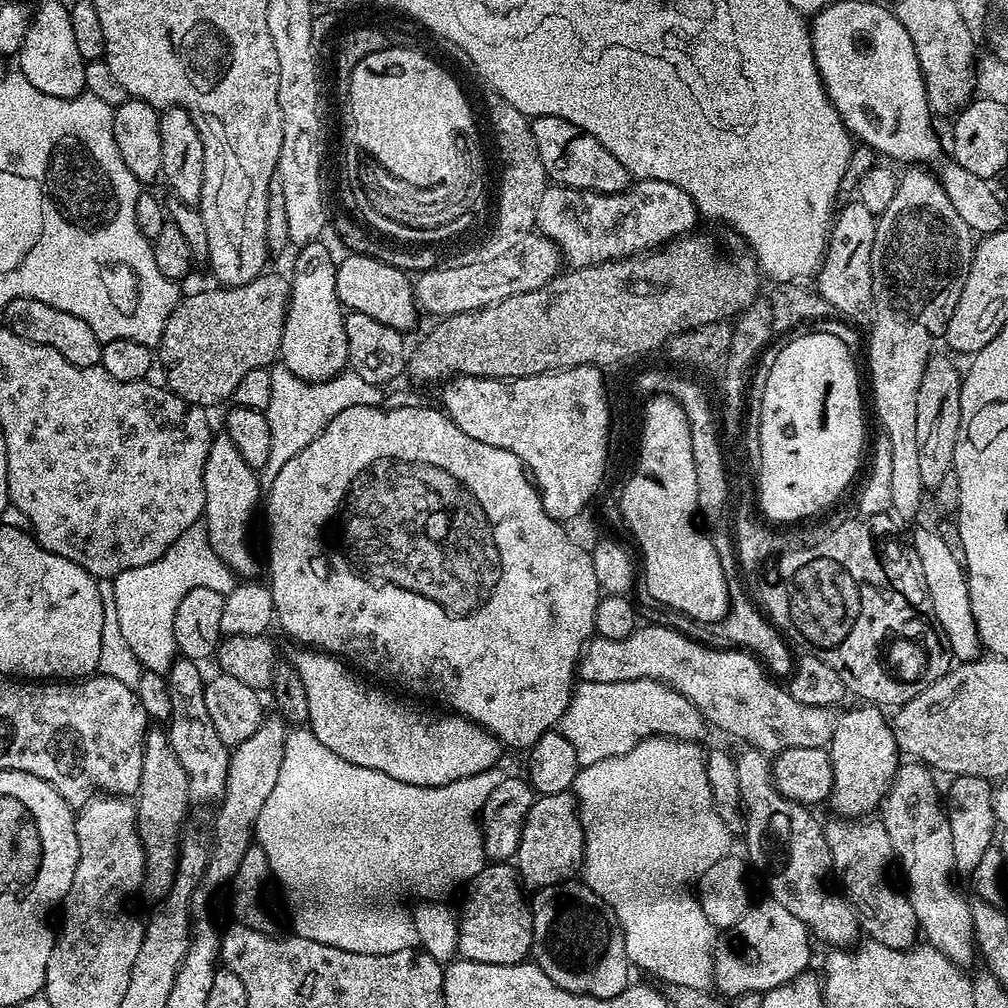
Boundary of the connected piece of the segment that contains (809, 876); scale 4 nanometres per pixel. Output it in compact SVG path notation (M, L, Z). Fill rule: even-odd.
M751 746L743 750L735 762L740 803L746 813L742 839L748 851L747 863L760 871L768 887L767 895L786 906L794 918L801 919L817 941L832 944L828 946L834 948L853 945L860 936L860 917L843 895L835 896L824 885L824 875L832 868L832 855L826 846L823 823L812 817L811 807L786 798L775 788L772 765L765 753Z

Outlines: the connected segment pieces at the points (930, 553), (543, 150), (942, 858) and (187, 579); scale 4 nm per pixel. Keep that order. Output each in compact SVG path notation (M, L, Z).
M932 528L918 529L910 540L910 547L922 562L922 576L926 578L926 590L930 590L930 606L934 606L934 618L938 618L946 634L953 657L960 662L977 659L981 655L982 645L976 632L974 610L970 610L968 574L957 549L953 545L952 549Z
M538 116L531 121L534 146L538 146L538 158L542 158L542 166L546 170L549 181L561 188L577 188L587 192L614 194L627 190L630 177L626 166L598 142L586 130L574 126L574 122L566 122L566 118Z
M901 763L888 793L884 795L878 816L890 834L895 863L900 863L904 871L904 880L908 883L906 895L910 906L914 906L914 918L923 939L960 968L967 969L968 963L978 956L972 904L952 885L956 866L954 845L950 838L948 814L942 803L942 792L936 789L935 778L933 769L927 764Z
M196 523L184 531L174 543L150 566L134 566L130 570L122 570L112 580L114 586L114 607L118 609L118 626L122 629L122 638L134 650L134 658L138 658L140 667L146 671L167 673L168 665L177 659L176 643L174 642L174 610L178 610L178 602L190 594L198 586L231 590L236 587L238 577L226 567L221 558L208 544L207 530L203 523Z

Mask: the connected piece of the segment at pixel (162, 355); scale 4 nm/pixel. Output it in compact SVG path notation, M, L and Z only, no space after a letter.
M271 270L265 271L258 278L251 280L249 284L243 284L237 288L226 288L223 286L212 286L209 292L196 292L193 296L185 295L180 303L176 305L175 310L170 314L170 318L166 322L166 330L162 330L162 338L158 345L158 364L164 367L164 376L167 387L176 396L181 396L187 404L197 404L198 407L205 410L212 410L215 404L231 401L234 394L234 386L238 386L239 380L245 376L250 370L258 370L259 368L268 368L277 363L280 354L280 343L282 342L282 330L284 329L284 319L288 313L288 289L290 280L287 275L279 276Z

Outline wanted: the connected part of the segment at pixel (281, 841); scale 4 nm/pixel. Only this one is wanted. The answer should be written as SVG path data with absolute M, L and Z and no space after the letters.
M296 726L289 731L286 738L282 770L278 773L278 782L274 782L274 791L269 794L266 803L262 806L262 814L258 814L254 840L262 850L266 850L266 858L272 867L274 880L277 880L288 891L288 900L292 903L292 924L296 927L293 928L295 935L354 954L394 954L398 950L415 948L420 943L409 905L403 904L407 896L416 896L412 898L447 897L447 892L455 884L463 885L473 880L486 867L484 833L480 831L480 810L485 802L482 774L474 774L470 778L458 778L458 782L450 782L433 788L398 782L398 778L390 778L390 774L382 774L366 766L354 766L354 762L346 762L346 758L338 758L338 754L326 750L326 746L322 746L322 742L314 738L311 728Z

